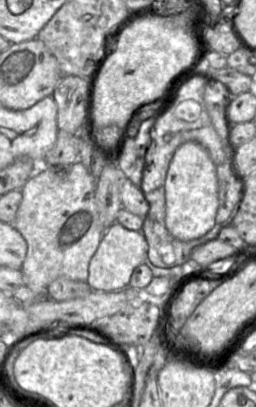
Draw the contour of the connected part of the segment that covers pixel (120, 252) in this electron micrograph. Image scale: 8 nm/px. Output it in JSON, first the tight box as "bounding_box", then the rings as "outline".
{"bounding_box":[87,222,148,291],"outline":[[[114,222],[103,238],[89,263],[87,283],[94,291],[120,291],[129,286],[133,270],[145,263],[148,244],[141,231],[129,230]]]}

